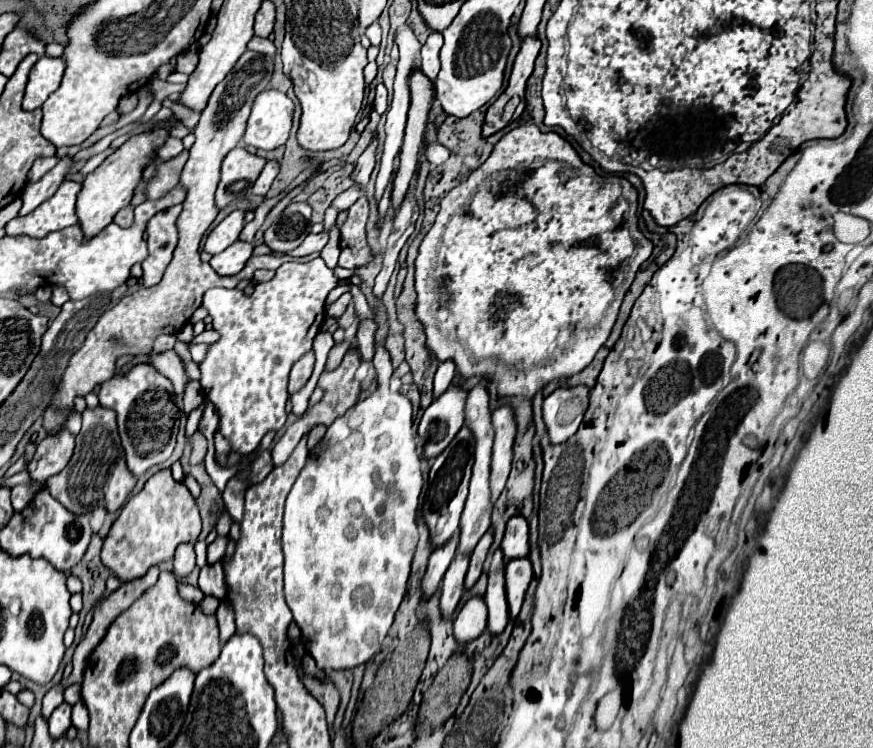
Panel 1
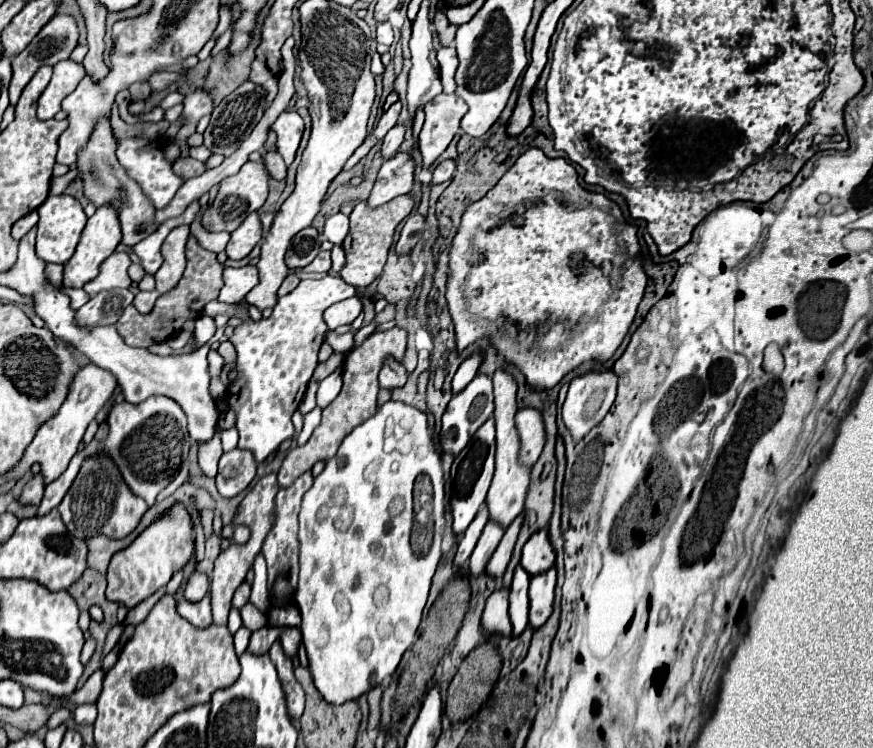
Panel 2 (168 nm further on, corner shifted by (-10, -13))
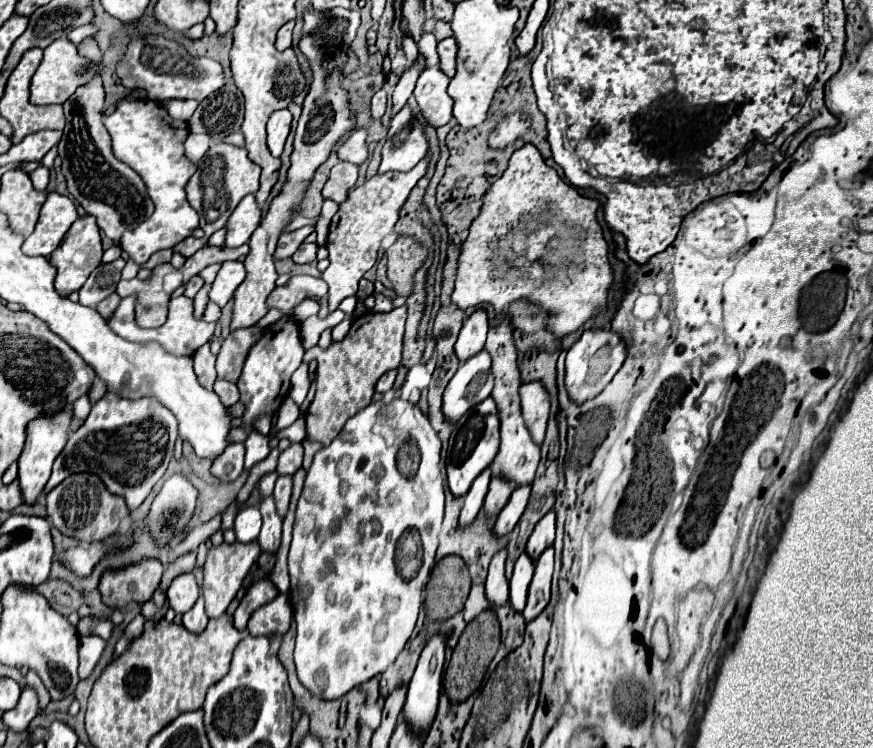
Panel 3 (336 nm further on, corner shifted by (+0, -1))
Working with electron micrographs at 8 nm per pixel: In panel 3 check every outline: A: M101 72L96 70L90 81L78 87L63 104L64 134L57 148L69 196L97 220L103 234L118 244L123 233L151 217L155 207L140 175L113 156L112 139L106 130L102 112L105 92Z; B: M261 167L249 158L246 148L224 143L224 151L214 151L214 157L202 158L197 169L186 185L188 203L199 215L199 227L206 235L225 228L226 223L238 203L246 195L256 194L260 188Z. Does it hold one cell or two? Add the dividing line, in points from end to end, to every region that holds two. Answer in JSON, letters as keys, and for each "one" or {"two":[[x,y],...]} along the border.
{"A":"one","B":"one"}

